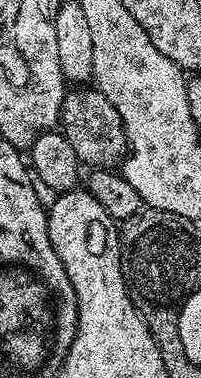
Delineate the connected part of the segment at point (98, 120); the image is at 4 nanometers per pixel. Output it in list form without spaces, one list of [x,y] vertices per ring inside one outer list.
[[[81,85],[76,89],[66,90],[61,106],[59,130],[67,137],[67,141],[71,141],[75,157],[86,168],[116,168],[127,154],[123,121],[115,105],[111,105],[111,101],[107,101],[107,97],[103,97],[103,93],[92,86]]]

